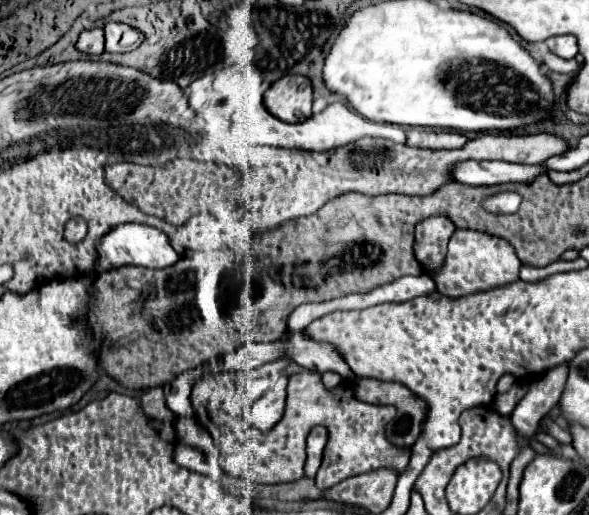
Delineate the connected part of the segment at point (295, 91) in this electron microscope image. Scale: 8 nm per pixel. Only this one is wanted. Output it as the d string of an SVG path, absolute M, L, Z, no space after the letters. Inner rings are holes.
M282 76L264 94L268 112L284 122L302 122L310 118L312 102L314 90L306 76Z

